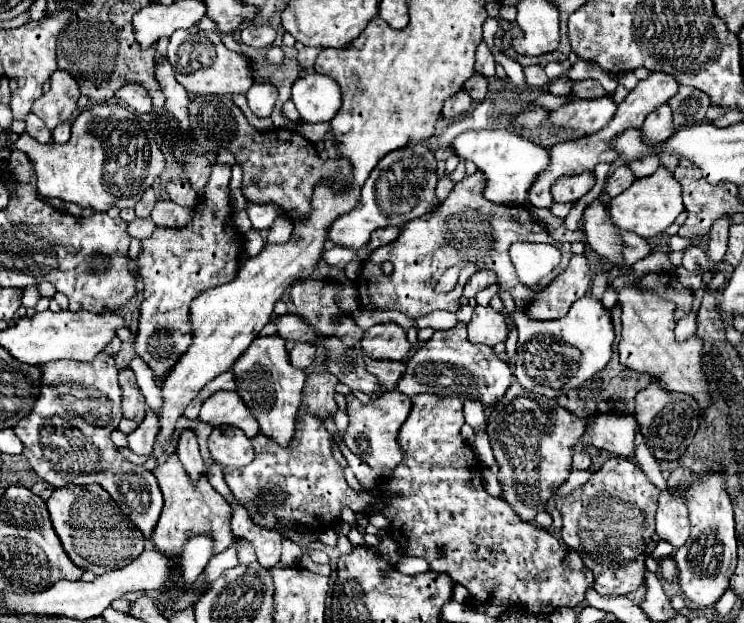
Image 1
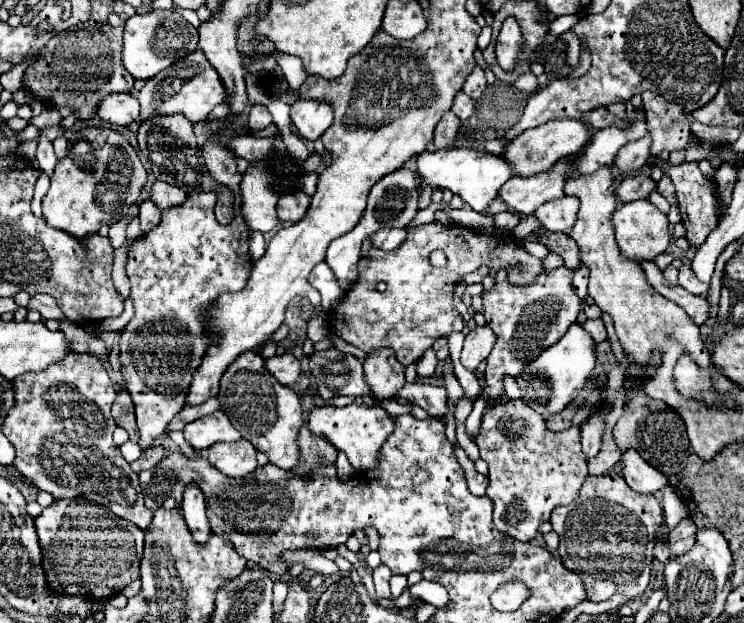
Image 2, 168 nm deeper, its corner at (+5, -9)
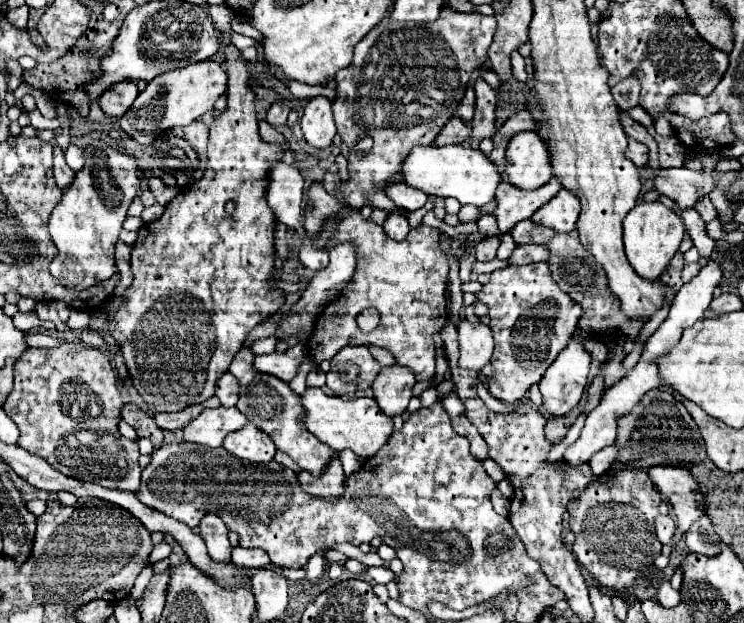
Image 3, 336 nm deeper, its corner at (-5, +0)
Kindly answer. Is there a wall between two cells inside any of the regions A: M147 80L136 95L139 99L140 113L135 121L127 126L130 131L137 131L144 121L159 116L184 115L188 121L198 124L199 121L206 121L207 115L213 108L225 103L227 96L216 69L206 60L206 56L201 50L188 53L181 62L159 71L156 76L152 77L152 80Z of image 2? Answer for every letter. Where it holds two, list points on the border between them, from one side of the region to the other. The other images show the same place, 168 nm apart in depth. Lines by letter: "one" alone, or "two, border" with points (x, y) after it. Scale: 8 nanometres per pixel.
A: one

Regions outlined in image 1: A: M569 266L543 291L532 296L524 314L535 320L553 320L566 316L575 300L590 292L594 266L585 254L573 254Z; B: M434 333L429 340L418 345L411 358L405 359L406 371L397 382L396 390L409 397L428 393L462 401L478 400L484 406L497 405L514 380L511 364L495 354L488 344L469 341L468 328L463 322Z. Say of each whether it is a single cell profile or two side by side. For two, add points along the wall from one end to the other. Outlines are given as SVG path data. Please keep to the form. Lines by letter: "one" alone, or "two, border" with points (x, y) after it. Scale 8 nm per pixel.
A: one
B: one

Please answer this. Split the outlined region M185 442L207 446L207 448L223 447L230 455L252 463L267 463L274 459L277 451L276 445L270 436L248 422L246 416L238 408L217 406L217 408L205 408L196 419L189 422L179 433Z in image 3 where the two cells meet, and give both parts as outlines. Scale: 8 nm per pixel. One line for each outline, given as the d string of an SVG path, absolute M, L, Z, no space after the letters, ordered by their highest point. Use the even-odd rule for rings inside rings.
M220 405L217 408L205 408L180 431L179 436L185 442L218 448L223 447L227 434L240 430L246 423L246 416L238 408Z
M251 422L246 423L240 430L227 434L223 448L230 455L252 463L270 462L277 451L270 436Z

